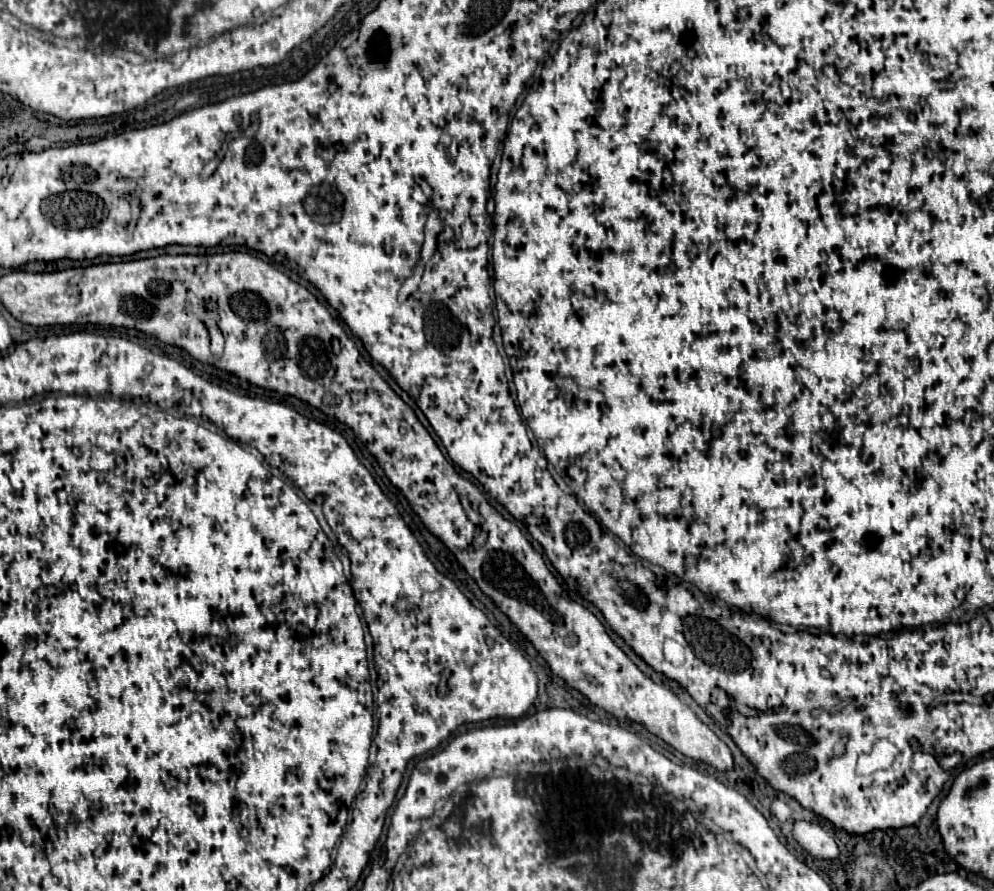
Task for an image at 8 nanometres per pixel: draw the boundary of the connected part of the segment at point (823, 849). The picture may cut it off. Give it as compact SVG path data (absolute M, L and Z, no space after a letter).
M795 820L793 822L793 836L803 850L807 850L815 858L835 860L839 856L837 842L831 834L827 834L819 824Z

